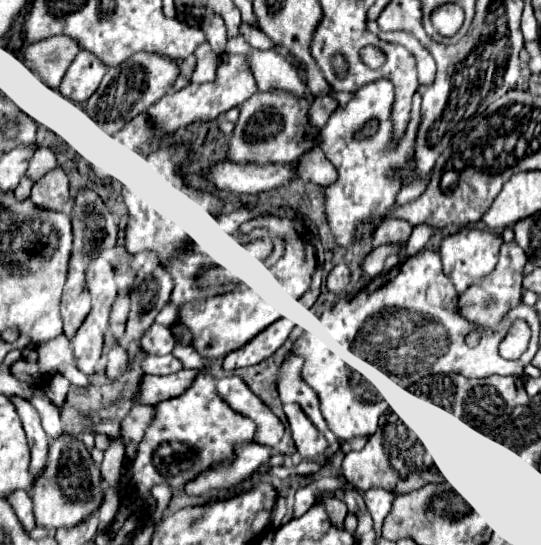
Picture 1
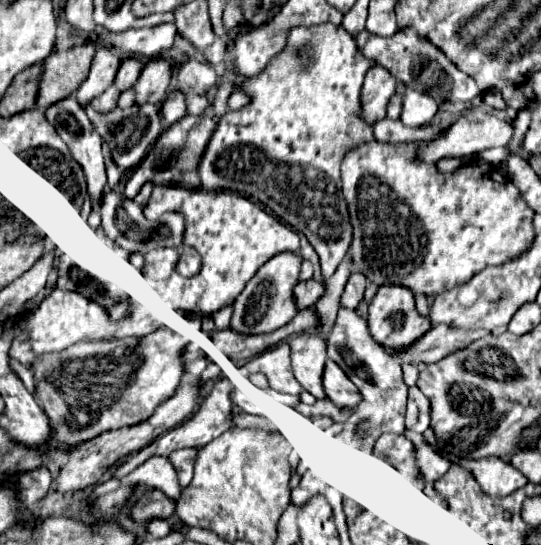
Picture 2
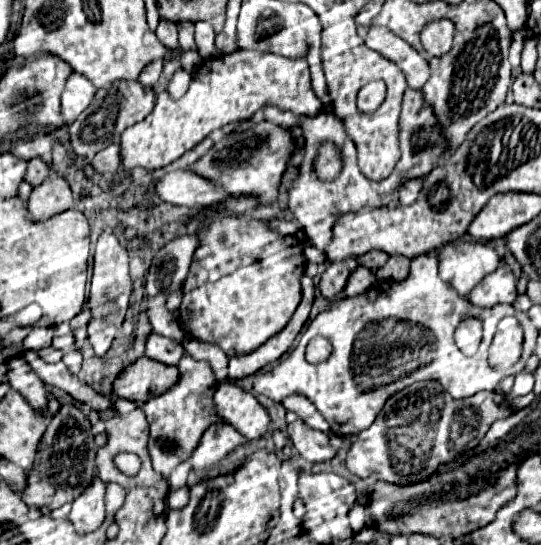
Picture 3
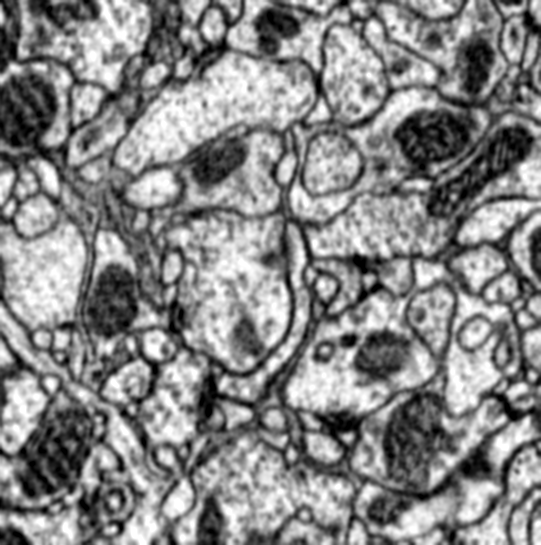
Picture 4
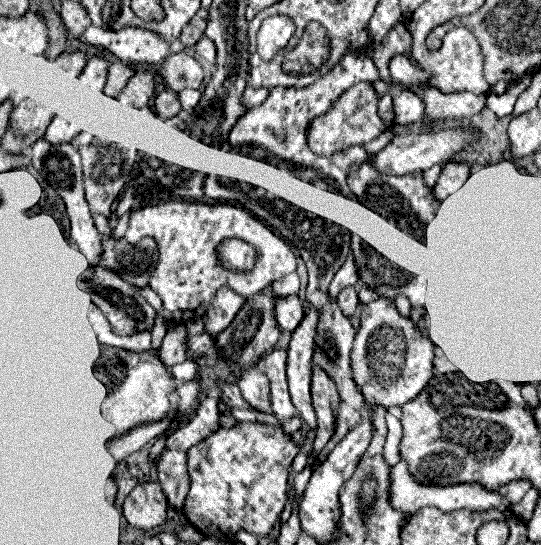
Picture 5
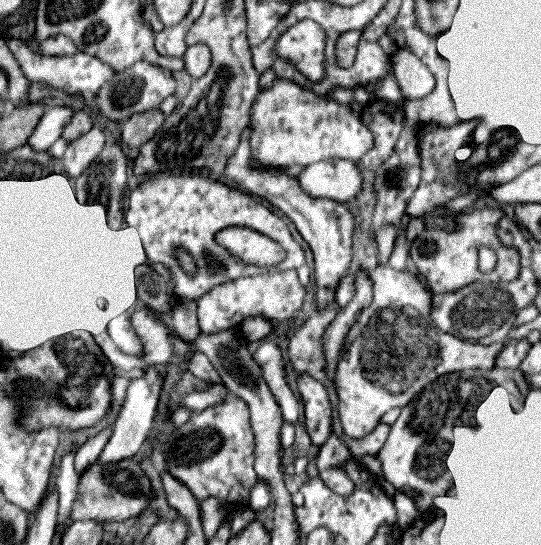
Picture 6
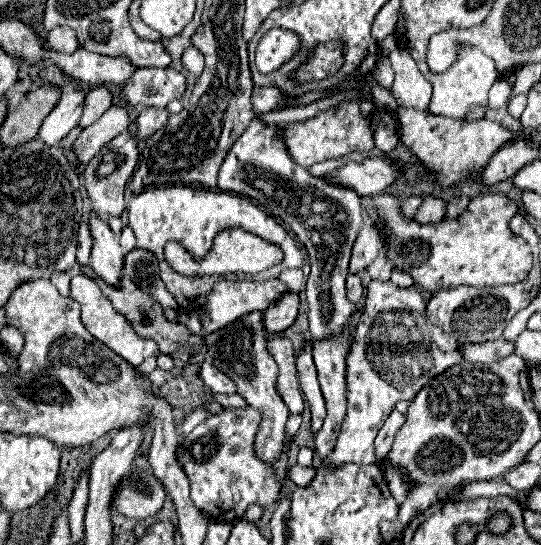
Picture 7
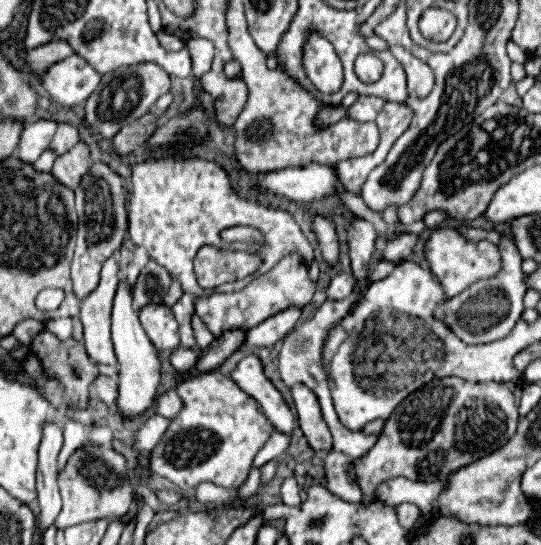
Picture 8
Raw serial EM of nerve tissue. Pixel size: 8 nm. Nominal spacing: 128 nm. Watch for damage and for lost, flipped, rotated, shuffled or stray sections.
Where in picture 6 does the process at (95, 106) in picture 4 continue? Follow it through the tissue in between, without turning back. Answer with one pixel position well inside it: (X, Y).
(80, 74)

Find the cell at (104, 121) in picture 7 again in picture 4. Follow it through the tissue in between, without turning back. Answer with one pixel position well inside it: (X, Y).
(38, 215)

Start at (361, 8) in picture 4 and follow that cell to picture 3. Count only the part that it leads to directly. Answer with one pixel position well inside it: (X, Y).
(377, 2)

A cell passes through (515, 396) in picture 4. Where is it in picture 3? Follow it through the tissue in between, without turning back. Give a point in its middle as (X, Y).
(524, 382)

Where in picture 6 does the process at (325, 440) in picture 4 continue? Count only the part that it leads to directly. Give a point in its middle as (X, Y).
(318, 416)

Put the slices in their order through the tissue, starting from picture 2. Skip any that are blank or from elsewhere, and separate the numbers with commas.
2, 5, 7, 6, 8, 1, 3, 4

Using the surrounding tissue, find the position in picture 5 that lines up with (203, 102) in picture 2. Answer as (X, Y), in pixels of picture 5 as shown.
(204, 98)

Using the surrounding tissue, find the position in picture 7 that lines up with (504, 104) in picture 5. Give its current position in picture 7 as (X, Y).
(500, 111)

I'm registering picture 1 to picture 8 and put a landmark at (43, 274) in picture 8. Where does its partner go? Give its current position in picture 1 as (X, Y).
(30, 290)

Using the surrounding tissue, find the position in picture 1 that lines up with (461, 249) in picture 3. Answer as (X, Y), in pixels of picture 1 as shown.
(466, 243)

